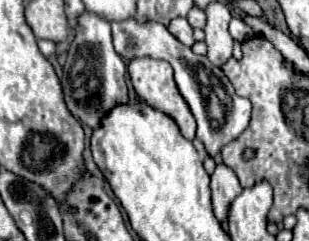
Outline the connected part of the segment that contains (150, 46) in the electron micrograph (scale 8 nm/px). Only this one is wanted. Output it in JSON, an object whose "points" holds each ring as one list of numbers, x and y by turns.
{"points":[[138,17,112,21,112,41,116,53,128,61,136,57,152,57,152,59,164,59,172,65,178,91,182,93,192,115,196,117,198,123,196,137,202,139,210,155,216,155,226,143,236,139,248,127,250,109,252,109,250,101,236,95,228,77,218,67,214,67,208,57,192,53,192,49,182,45,162,23,156,23,152,19,138,21]]}

